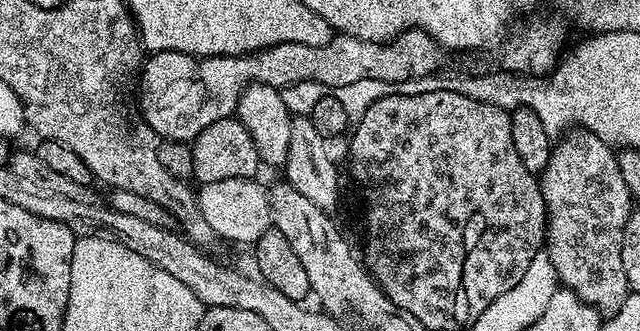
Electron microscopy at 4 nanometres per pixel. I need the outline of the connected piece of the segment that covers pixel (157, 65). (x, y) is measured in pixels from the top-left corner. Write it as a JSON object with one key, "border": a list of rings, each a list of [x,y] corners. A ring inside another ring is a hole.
{"border":[[[405,30],[391,42],[365,42],[354,36],[335,33],[328,44],[309,46],[299,42],[281,42],[260,50],[257,54],[236,54],[233,56],[199,56],[175,50],[160,50],[151,53],[142,63],[142,73],[136,87],[136,105],[142,111],[142,119],[149,124],[159,139],[168,142],[193,143],[197,134],[204,132],[208,124],[231,117],[237,111],[242,91],[254,82],[264,86],[285,88],[299,82],[317,82],[322,88],[338,88],[360,80],[376,80],[393,84],[408,82],[413,78],[438,74],[443,68],[444,51],[436,39],[423,30]]]}

